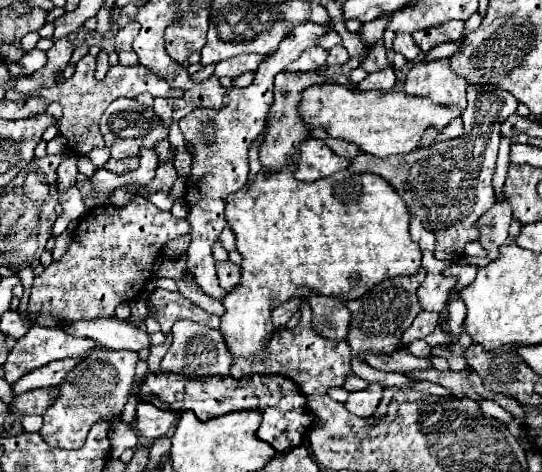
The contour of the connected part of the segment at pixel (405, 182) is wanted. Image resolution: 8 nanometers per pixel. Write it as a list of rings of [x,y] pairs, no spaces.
[[[469,85],[467,107],[461,115],[465,123],[465,133],[461,137],[411,151],[407,155],[375,157],[361,153],[357,155],[357,159],[353,159],[349,171],[373,171],[375,175],[387,179],[403,197],[409,211],[423,221],[423,227],[435,233],[435,257],[459,261],[463,257],[465,243],[479,239],[477,219],[495,203],[493,173],[497,165],[501,123],[505,123],[509,115],[515,115],[517,105],[517,99],[505,89]]]

